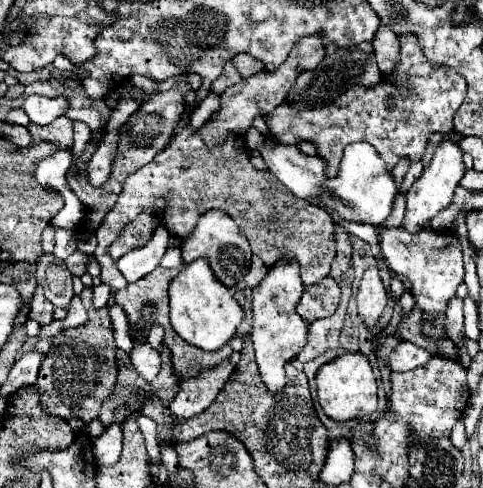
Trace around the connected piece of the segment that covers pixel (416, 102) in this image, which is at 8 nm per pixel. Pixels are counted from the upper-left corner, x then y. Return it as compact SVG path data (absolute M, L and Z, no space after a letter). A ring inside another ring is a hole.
M402 35L400 37L400 61L396 65L396 69L382 79L382 83L378 83L372 89L364 89L364 87L352 87L346 93L342 93L330 107L324 109L316 109L316 111L304 111L298 113L294 109L290 109L288 105L278 105L272 113L264 115L270 131L274 133L274 137L280 143L286 145L298 145L302 141L310 141L318 147L318 155L322 159L328 161L328 175L334 177L338 173L338 165L342 159L342 149L348 143L354 141L368 141L370 145L376 147L376 151L384 157L388 169L398 163L400 157L410 157L412 161L422 159L426 145L428 145L428 137L432 133L450 133L454 131L454 113L456 109L462 105L466 97L466 81L462 79L462 75L458 75L456 71L448 69L448 67L432 67L428 63L428 59L424 57L424 53L418 47L418 41L414 35ZM392 97L392 107L388 107L386 99Z

